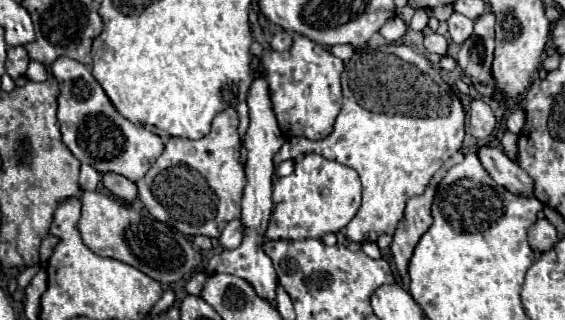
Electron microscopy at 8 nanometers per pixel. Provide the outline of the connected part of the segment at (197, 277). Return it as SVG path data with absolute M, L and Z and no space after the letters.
M194 273L194 275L186 281L186 291L188 291L190 295L200 295L202 285L204 285L204 279L206 279L206 273Z

